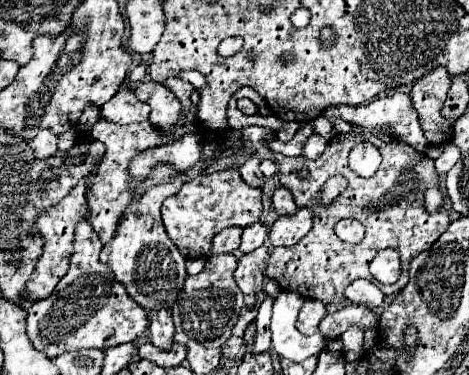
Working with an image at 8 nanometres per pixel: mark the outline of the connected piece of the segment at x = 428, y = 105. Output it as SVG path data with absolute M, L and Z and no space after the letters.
M443 67L433 69L423 79L413 85L411 99L413 107L419 113L421 129L431 145L445 145L451 141L453 127L441 115L441 107L447 99L447 91L451 87L451 79Z

